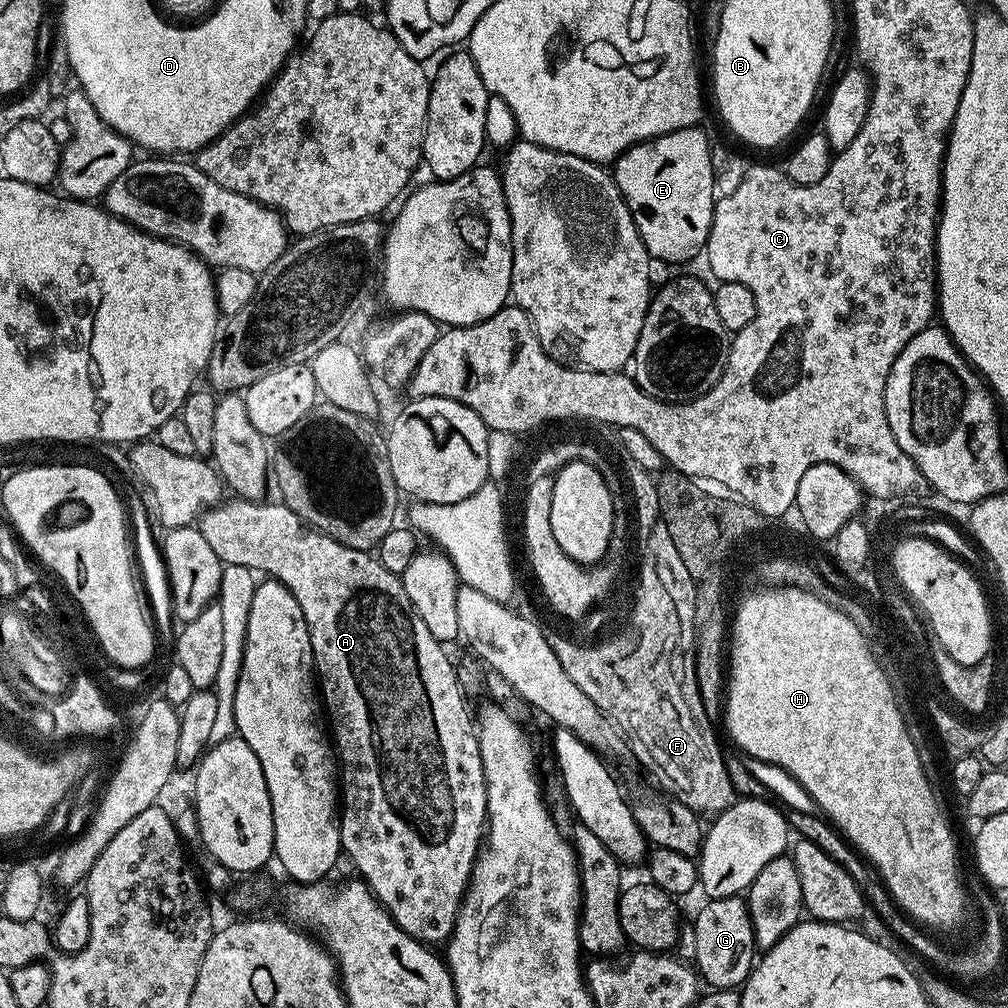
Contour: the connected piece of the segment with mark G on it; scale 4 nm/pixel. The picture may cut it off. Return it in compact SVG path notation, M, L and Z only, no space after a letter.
M740 896L709 899L707 903L694 920L697 934L695 967L705 985L712 984L708 986L716 990L739 989L758 960L756 931L752 928L747 903Z

